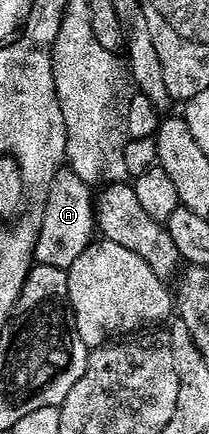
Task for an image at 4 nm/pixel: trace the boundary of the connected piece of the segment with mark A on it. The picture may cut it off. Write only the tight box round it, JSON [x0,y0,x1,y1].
[34,167,96,268]

